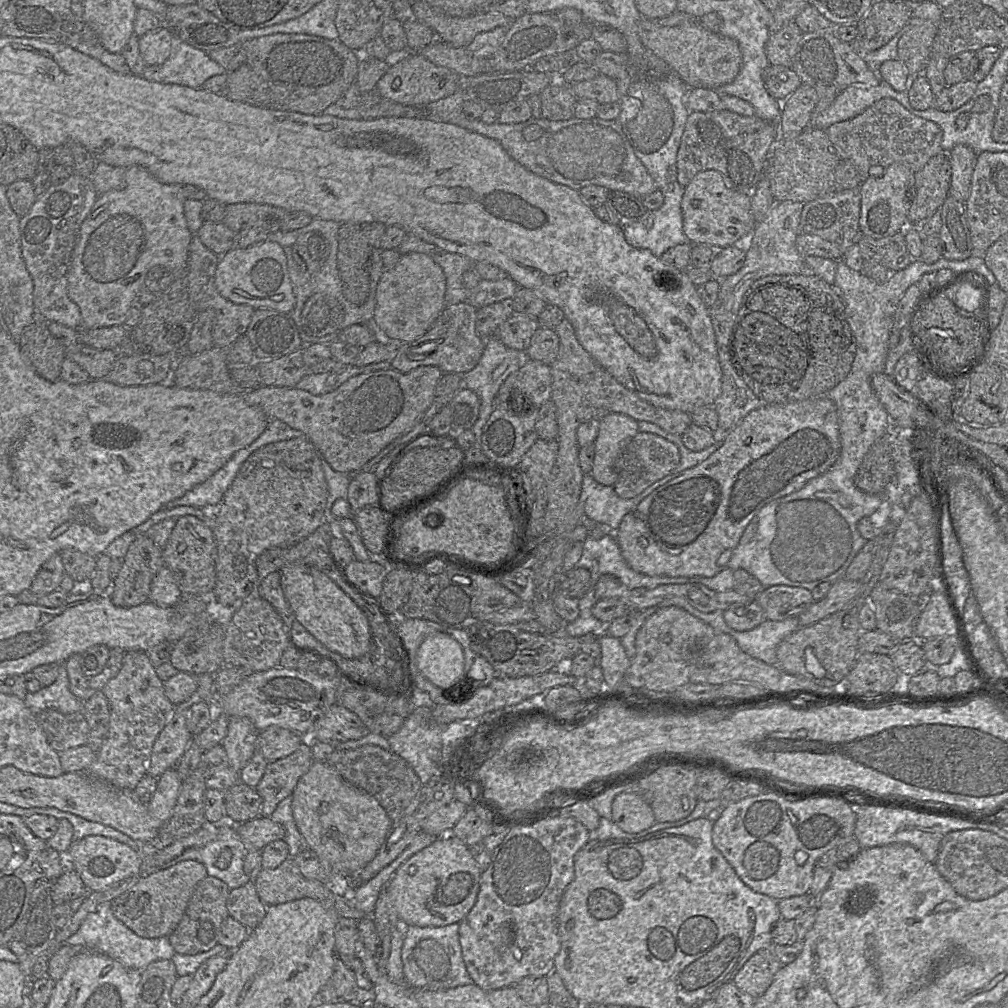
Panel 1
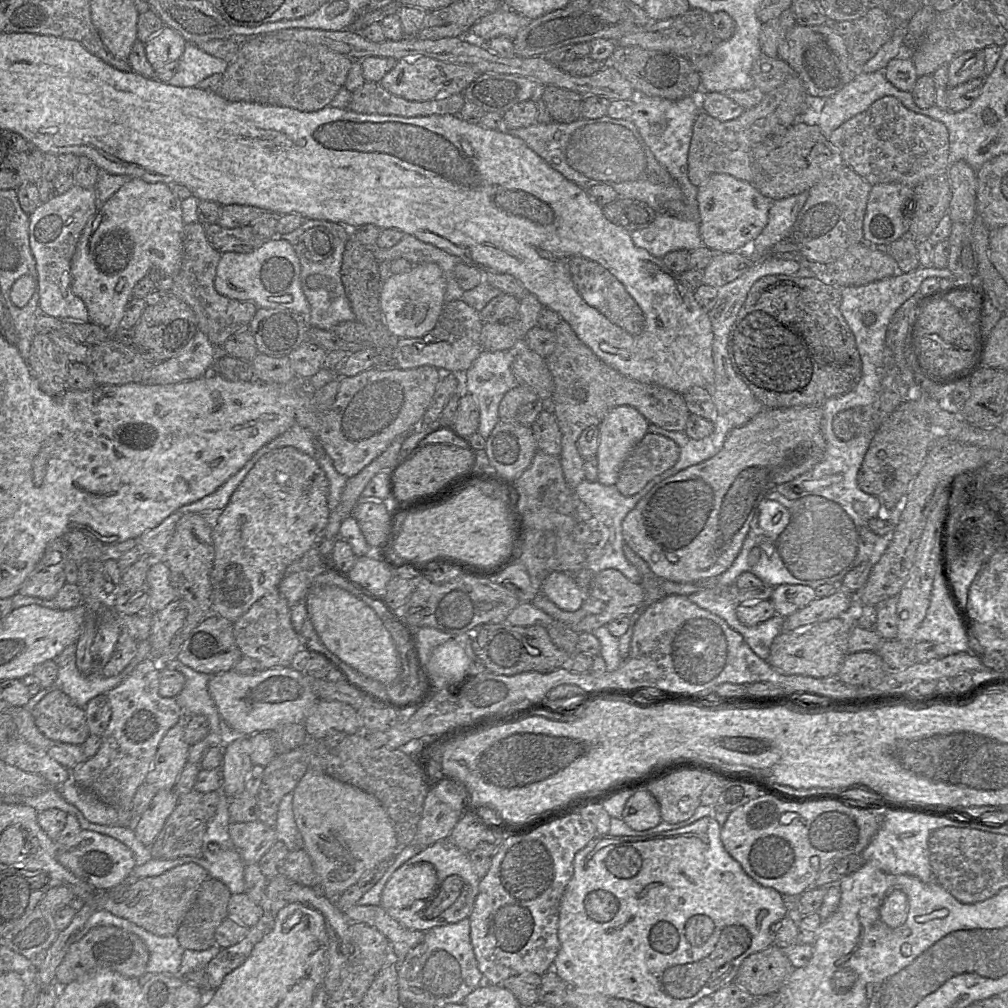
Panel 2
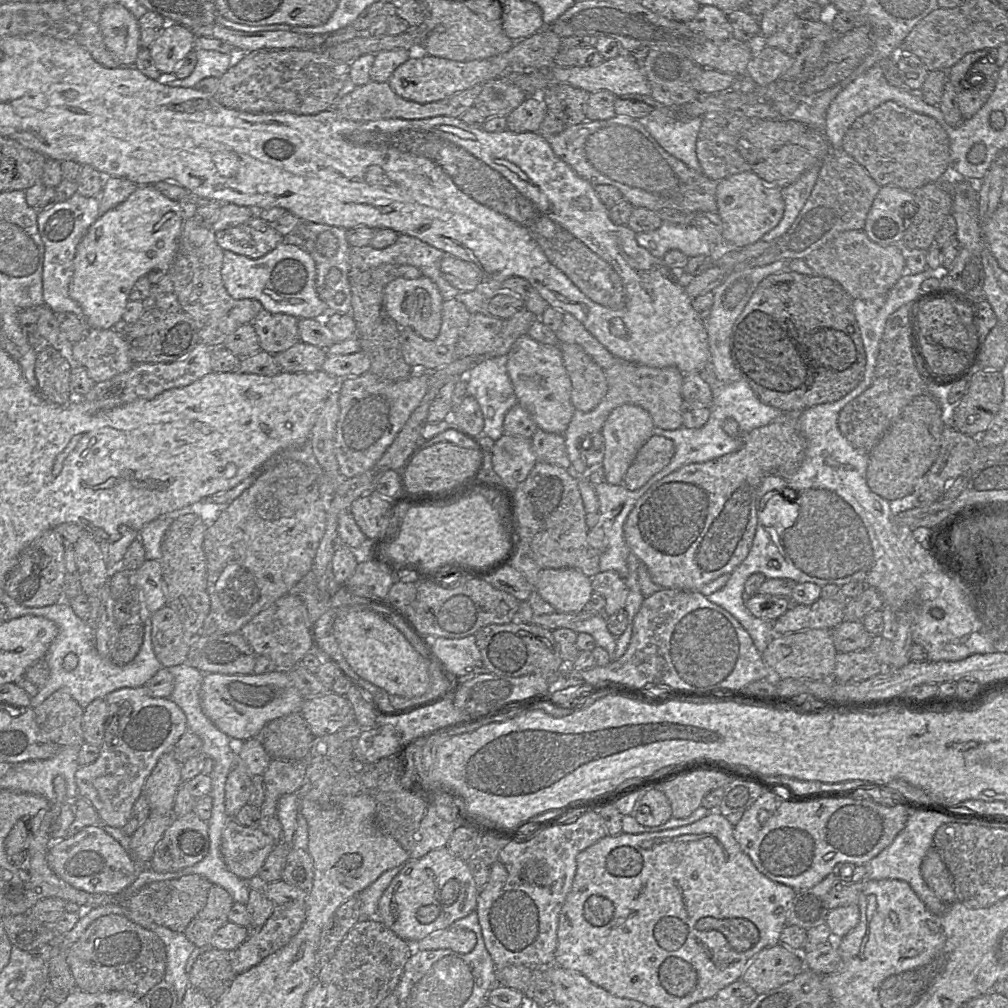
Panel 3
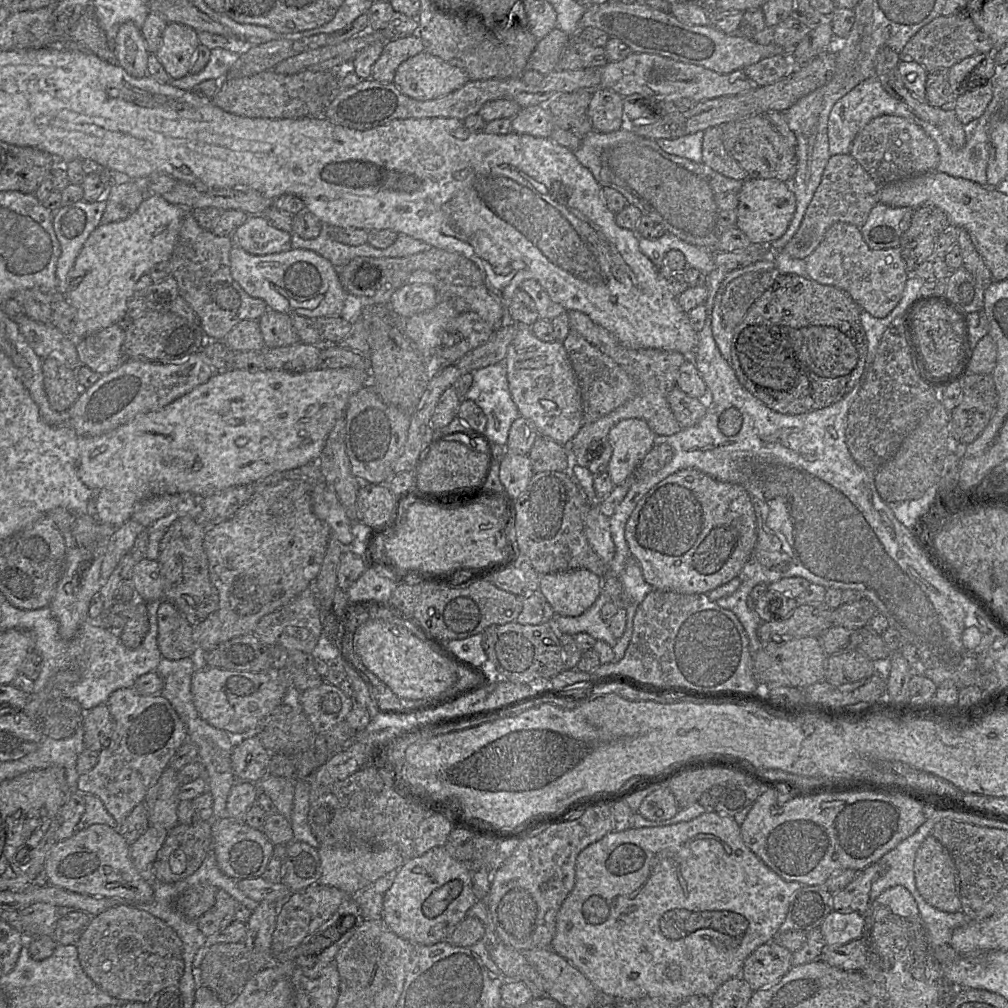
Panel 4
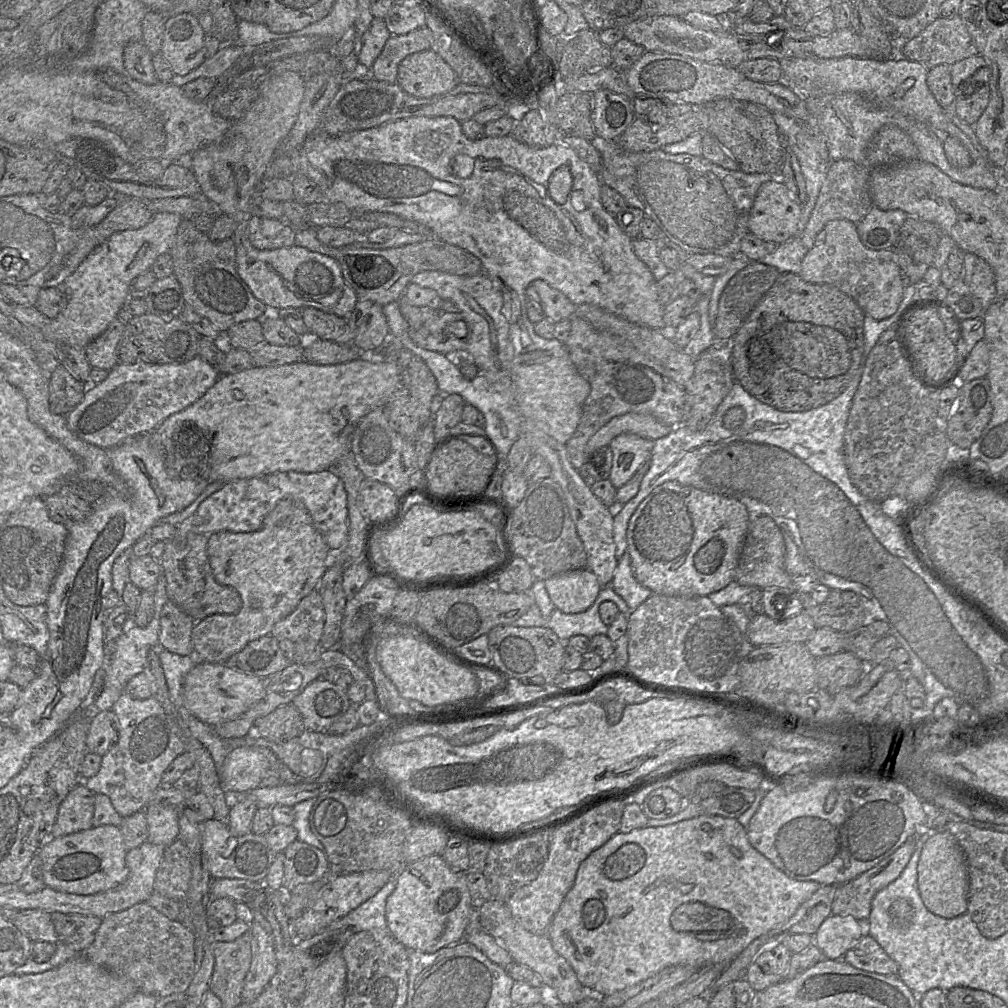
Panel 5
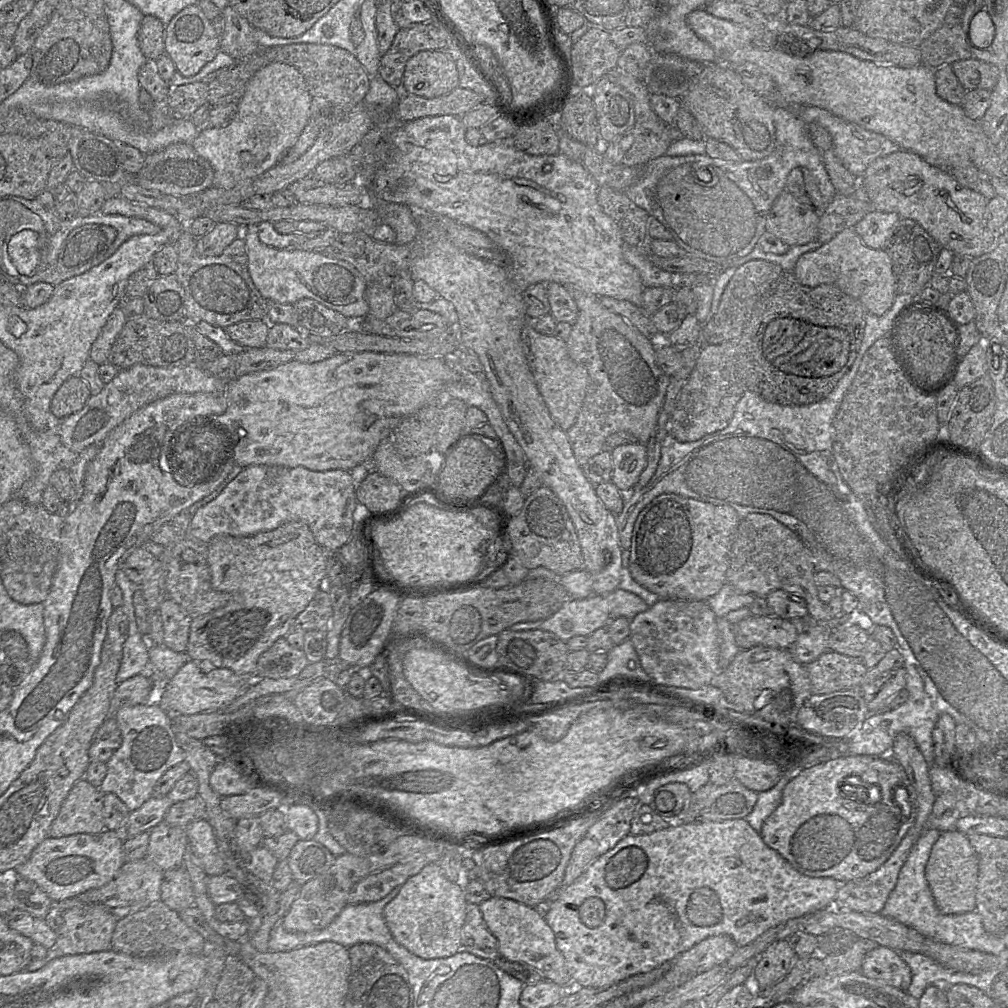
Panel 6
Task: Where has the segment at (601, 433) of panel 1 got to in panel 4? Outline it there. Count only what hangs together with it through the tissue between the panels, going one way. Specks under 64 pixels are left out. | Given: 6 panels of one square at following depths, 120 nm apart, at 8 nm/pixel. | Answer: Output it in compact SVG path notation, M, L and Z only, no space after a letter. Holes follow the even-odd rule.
M637 418L624 419L611 428L607 441L612 448L608 473L615 486L628 480L654 447L656 434Z

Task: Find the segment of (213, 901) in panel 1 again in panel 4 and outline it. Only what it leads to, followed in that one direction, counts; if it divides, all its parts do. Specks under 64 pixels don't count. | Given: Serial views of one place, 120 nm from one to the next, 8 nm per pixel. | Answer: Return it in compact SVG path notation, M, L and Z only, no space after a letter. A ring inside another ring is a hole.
M218 889L215 903L198 920L199 930L209 939L235 920L237 901L226 891Z

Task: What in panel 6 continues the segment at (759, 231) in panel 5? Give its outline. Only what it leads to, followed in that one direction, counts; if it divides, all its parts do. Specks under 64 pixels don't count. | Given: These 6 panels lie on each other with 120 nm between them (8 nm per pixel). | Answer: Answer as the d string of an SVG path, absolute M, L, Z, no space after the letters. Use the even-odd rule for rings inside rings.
M783 191L766 216L765 228L790 247L803 245L816 241L819 217L813 209Z

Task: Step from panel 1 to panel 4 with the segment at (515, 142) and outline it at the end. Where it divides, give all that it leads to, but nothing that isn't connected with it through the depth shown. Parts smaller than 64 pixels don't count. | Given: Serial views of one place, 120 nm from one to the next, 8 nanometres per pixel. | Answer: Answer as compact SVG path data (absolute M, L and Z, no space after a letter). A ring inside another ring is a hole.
M628 125L621 128L620 130L610 132L610 133L600 133L595 130L592 130L581 139L581 143L579 147L573 152L576 158L578 159L578 161L592 173L593 177L601 187L609 187L617 190L625 197L628 204L637 207L642 213L642 215L650 217L655 222L661 224L666 232L670 232L674 234L675 236L677 236L678 238L680 238L681 240L687 243L696 246L707 247L709 249L715 249L716 244L718 243L723 233L729 230L730 228L736 226L737 208L739 202L738 194L742 187L743 181L726 177L716 172L711 167L707 166L702 162L695 163L687 158L683 158L674 154L669 154L663 151L655 140L644 138L642 136L637 135L633 131L632 127Z

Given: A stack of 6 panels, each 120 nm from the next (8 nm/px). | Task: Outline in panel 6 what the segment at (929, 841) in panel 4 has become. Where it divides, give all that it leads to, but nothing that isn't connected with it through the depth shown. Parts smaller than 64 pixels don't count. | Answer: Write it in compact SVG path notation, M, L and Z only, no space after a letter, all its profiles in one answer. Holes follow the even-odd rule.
M950 830L941 832L925 866L925 878L938 910L947 915L972 912L976 908L979 858L967 835Z

